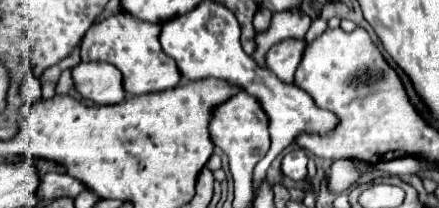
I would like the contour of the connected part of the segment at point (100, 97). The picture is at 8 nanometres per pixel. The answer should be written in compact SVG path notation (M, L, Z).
M80 61L72 69L72 81L76 91L96 105L120 103L126 97L122 91L122 75L110 63Z

